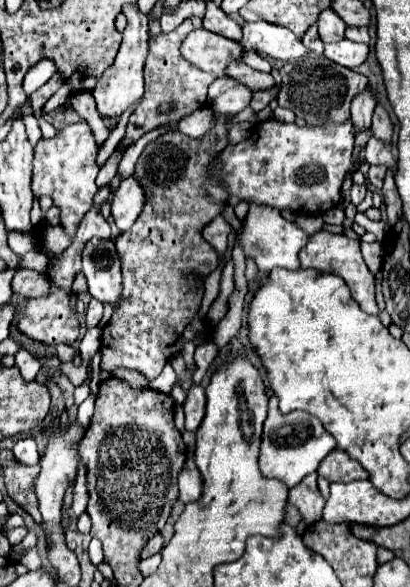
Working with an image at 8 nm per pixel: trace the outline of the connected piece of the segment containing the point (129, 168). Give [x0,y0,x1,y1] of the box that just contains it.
[118,139,144,179]

